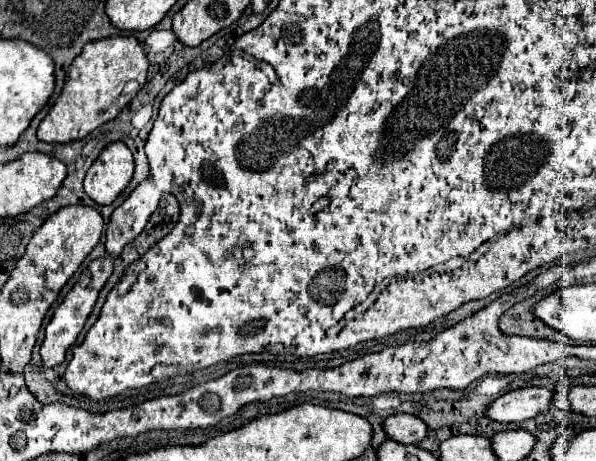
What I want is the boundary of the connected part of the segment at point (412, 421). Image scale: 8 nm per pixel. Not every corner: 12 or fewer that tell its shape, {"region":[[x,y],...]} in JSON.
{"region":[[392,414],[384,420],[390,440],[418,444],[428,426],[418,416]]}

